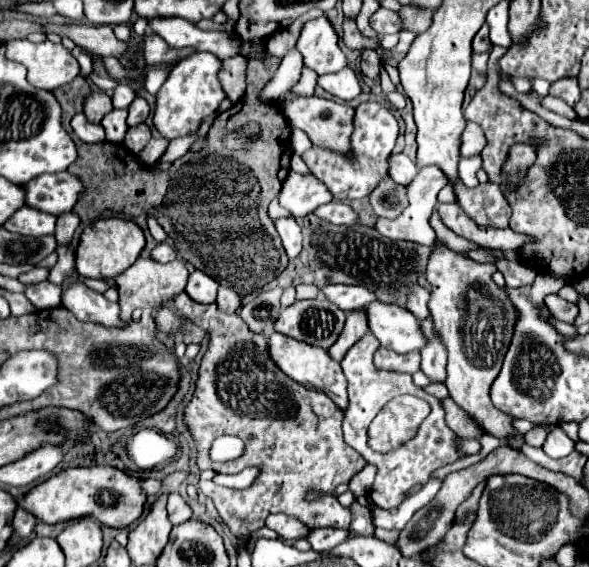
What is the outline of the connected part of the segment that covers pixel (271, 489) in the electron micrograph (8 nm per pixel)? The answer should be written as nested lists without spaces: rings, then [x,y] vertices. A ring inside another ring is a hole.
[[[185,292],[175,296],[175,306],[179,314],[183,314],[187,320],[191,320],[209,334],[209,348],[201,360],[197,388],[191,402],[185,408],[185,422],[196,444],[197,466],[199,469],[212,468],[216,473],[223,474],[238,473],[247,467],[261,466],[261,474],[253,482],[253,486],[249,486],[249,490],[227,490],[227,487],[217,486],[213,482],[197,485],[200,492],[215,502],[215,508],[237,538],[237,544],[245,546],[247,538],[259,528],[263,528],[266,518],[275,512],[295,516],[309,528],[331,526],[349,530],[351,510],[343,508],[337,502],[337,496],[333,496],[333,492],[339,484],[349,482],[359,470],[363,470],[367,462],[343,440],[343,410],[337,404],[333,404],[333,400],[327,394],[319,390],[309,390],[285,376],[279,370],[279,366],[271,360],[271,356],[267,356],[267,334],[251,332],[247,324],[241,320],[241,316],[219,312],[217,304],[199,304],[191,300]],[[219,434],[239,436],[245,442],[243,456],[228,463],[213,463],[209,449]],[[309,492],[317,492],[319,498],[307,500]]]

